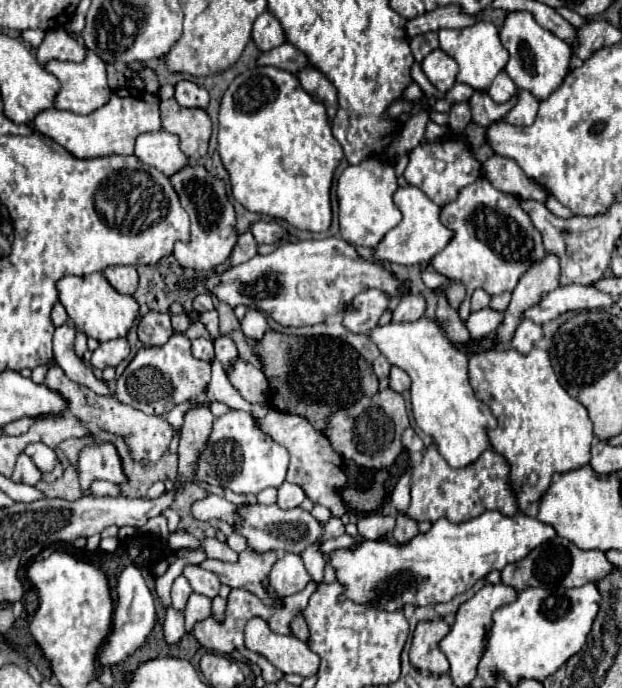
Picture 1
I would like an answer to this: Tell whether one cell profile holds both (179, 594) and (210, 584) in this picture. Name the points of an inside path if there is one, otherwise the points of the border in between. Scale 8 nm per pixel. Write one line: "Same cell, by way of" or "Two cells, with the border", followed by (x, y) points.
Two cells, with the border (182, 574), (185, 575), (185, 577), (187, 577), (188, 582), (191, 584), (192, 591)

